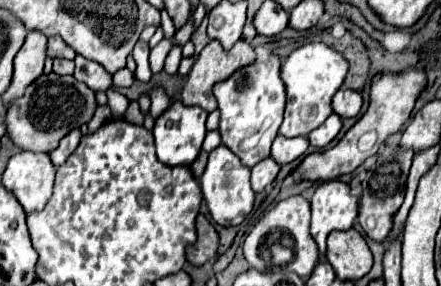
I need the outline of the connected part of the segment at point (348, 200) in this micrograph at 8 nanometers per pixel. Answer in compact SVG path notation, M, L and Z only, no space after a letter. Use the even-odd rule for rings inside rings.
M322 183L312 197L312 237L318 243L320 257L326 253L326 237L334 229L350 229L358 217L358 197L350 193L350 183Z

